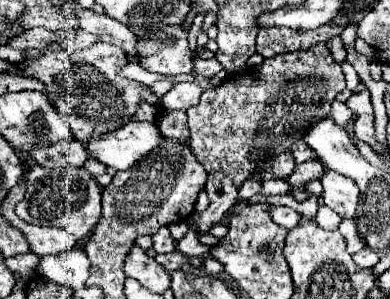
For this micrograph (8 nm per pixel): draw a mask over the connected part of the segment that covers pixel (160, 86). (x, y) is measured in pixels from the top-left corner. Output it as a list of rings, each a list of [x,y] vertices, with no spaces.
[[[175,75],[175,77],[169,77],[169,79],[165,79],[165,81],[157,81],[151,89],[153,89],[157,95],[163,95],[163,93],[167,93],[167,91],[171,89],[171,85],[173,85],[173,83],[189,81],[189,79],[185,79],[185,77],[189,77],[189,75]]]

